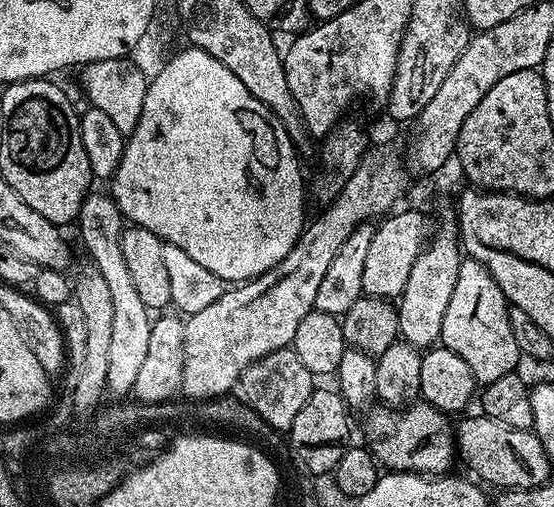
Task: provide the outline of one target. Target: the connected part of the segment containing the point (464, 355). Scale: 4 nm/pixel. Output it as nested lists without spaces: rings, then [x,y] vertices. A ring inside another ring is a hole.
[[[472,259],[462,260],[451,303],[447,303],[447,311],[443,314],[440,344],[455,351],[455,355],[467,363],[478,386],[484,387],[495,383],[495,379],[503,379],[503,375],[514,372],[518,368],[517,361],[522,360],[511,331],[510,308],[499,283],[495,283],[487,267]]]

